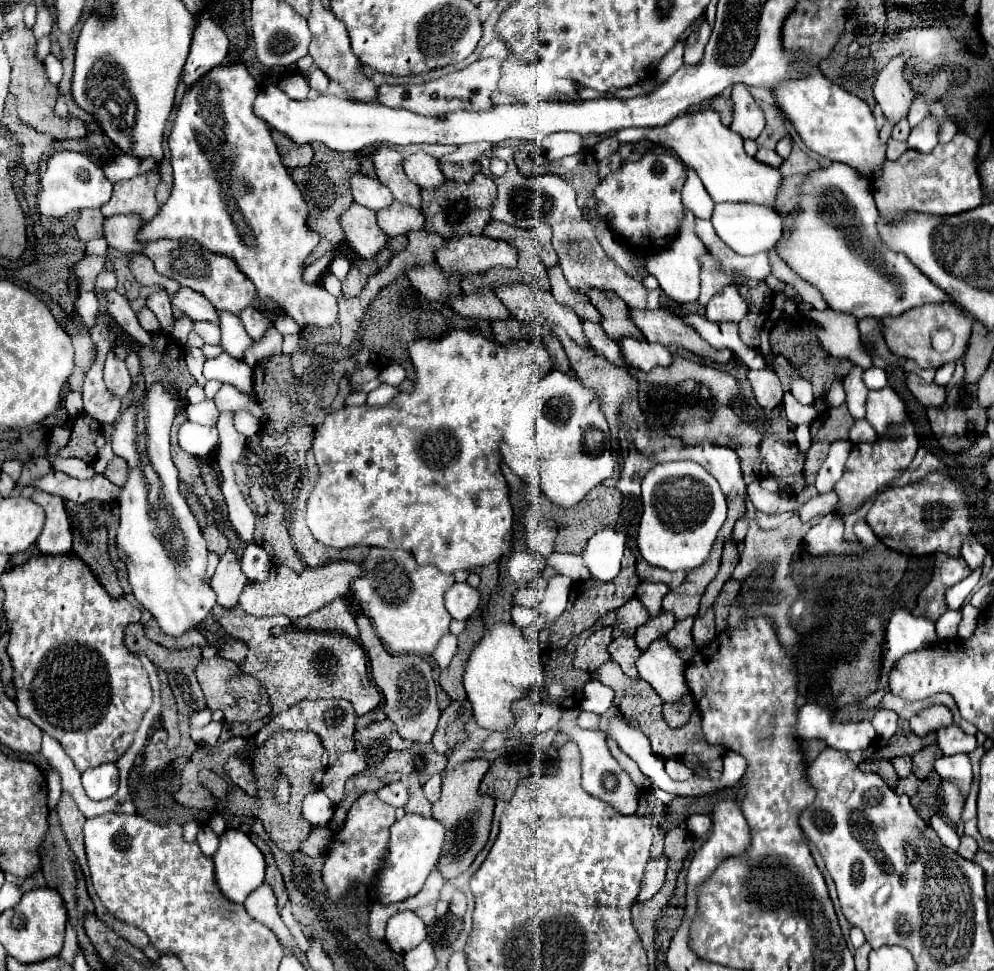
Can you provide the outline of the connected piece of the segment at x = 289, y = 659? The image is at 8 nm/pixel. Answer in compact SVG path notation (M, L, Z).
M214 606L212 616L228 636L242 640L248 646L248 654L246 660L240 664L240 670L244 674L254 676L260 682L260 686L270 696L270 704L272 704L270 716L266 716L262 722L230 724L230 730L226 728L228 738L254 736L276 714L288 710L290 706L296 706L302 700L344 698L352 702L356 716L364 716L366 712L378 706L380 692L376 684L372 684L372 678L368 678L368 658L356 640L344 634L314 632L314 630L290 630L280 636L274 636L268 626L268 618L250 616L244 610L240 610L240 606L232 610Z

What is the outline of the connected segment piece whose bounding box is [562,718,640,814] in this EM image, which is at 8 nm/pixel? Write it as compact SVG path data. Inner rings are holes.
M562 720L562 730L566 734L570 734L570 738L578 744L580 752L582 752L582 788L600 798L602 802L606 802L608 806L612 806L616 812L620 814L634 814L638 808L638 800L640 800L640 790L634 786L634 782L630 780L630 776L620 768L620 764L612 758L606 738L602 732L596 730L582 730L574 724L574 720Z

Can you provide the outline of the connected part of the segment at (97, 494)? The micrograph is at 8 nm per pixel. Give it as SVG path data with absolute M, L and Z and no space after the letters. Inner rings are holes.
M52 470L28 482L28 486L34 486L48 494L60 496L64 500L74 500L80 504L88 500L116 500L118 498L118 486L108 482L102 474L96 474L92 480L76 480L76 478L66 476L64 472Z

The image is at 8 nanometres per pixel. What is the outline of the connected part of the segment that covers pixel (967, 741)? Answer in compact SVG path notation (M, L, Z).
M956 724L942 726L940 730L936 730L936 740L938 740L938 746L942 748L942 752L948 754L948 756L952 756L952 754L970 754L976 748L976 736L966 734Z

